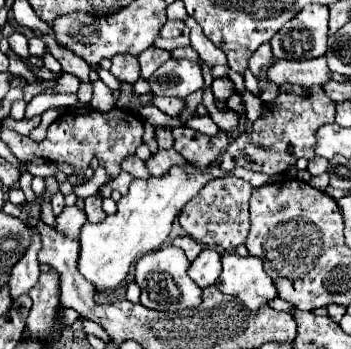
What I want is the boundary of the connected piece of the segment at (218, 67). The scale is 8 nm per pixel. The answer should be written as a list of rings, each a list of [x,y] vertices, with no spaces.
[[[188,16],[185,25],[190,28],[190,40],[192,40],[192,46],[196,48],[198,56],[212,66],[212,74],[214,78],[220,78],[220,76],[226,76],[228,74],[228,62],[226,62],[226,56],[220,48],[216,48],[200,30],[200,26],[196,26],[196,21],[191,16]]]

